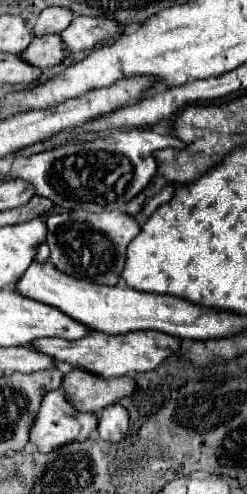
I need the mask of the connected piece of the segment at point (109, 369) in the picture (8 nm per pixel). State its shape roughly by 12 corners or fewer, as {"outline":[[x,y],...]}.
{"outline":[[161,331],[37,339],[55,363],[101,377],[153,371],[181,349]]}

